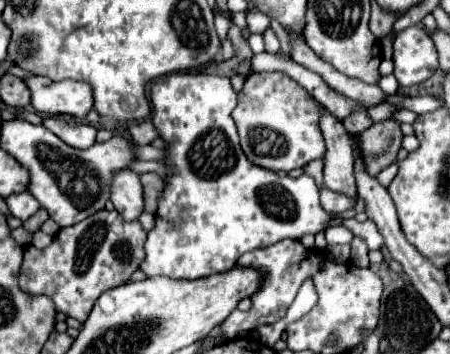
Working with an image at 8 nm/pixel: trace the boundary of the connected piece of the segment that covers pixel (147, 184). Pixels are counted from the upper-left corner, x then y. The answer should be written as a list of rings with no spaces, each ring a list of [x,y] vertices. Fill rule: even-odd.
[[[143,173],[141,175],[141,185],[143,185],[145,211],[155,213],[155,209],[157,209],[157,193],[161,193],[163,179],[157,173]]]

